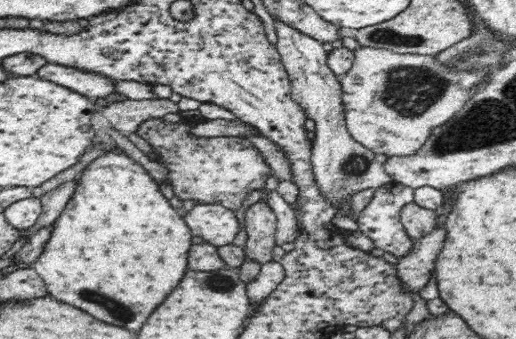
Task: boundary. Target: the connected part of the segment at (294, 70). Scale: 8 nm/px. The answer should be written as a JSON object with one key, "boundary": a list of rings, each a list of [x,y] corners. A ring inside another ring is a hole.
{"boundary":[[[278,18],[273,19],[277,35],[276,49],[289,75],[293,100],[304,108],[308,118],[316,124],[312,133],[311,162],[315,180],[326,199],[333,204],[339,204],[359,190],[376,189],[394,182],[384,165],[375,159],[373,151],[353,141],[353,137],[349,135],[345,125],[345,109],[341,103],[341,83],[329,68],[328,54],[323,45]]]}

